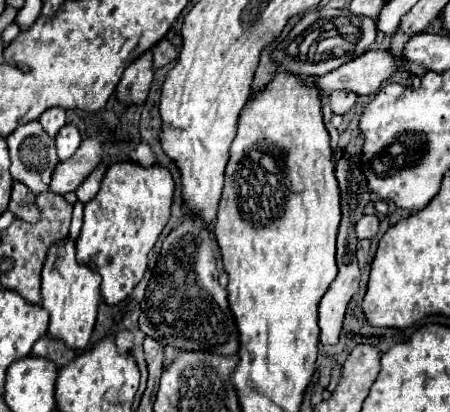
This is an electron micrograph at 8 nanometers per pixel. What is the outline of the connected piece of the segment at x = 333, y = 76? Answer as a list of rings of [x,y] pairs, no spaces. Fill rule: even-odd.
[[[370,51],[356,61],[350,61],[348,65],[342,65],[340,69],[334,69],[332,73],[326,73],[322,77],[314,77],[314,87],[324,95],[336,89],[346,89],[356,95],[372,95],[380,89],[382,81],[388,79],[398,67],[410,67],[412,75],[424,75],[426,69],[422,65],[394,59],[388,51]]]

